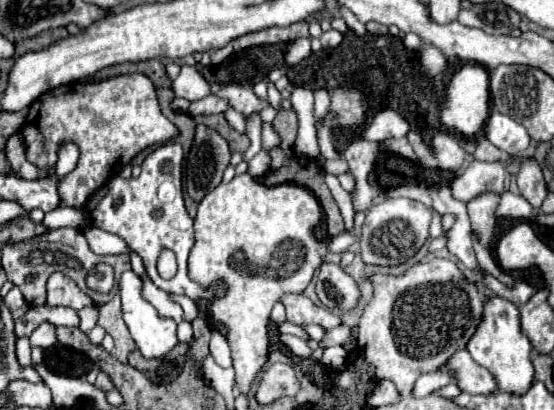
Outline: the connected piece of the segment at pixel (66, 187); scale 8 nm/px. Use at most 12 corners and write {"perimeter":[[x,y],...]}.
{"perimeter":[[141,73],[51,89],[19,131],[27,159],[55,165],[81,209],[139,151],[175,125]]}

